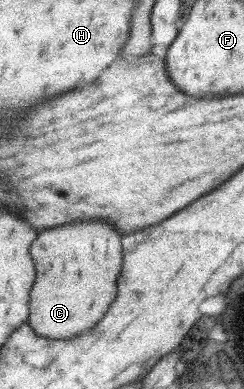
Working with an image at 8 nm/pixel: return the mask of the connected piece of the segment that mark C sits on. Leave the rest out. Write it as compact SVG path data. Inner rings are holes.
M76 220L37 233L29 247L35 280L27 302L27 323L36 335L68 340L100 322L117 294L116 277L122 267L120 237L112 224L102 220Z

